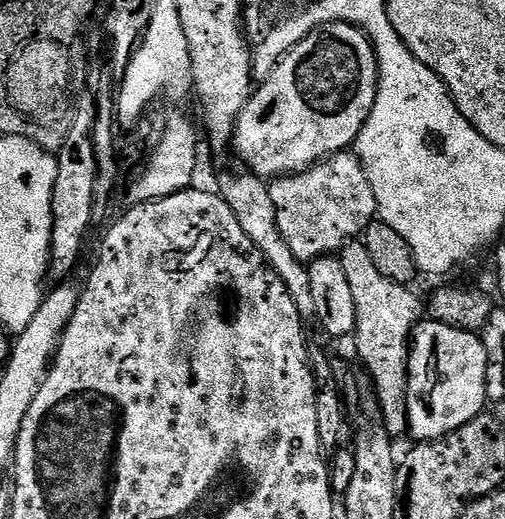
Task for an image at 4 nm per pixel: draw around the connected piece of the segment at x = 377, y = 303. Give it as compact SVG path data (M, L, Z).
M352 240L338 251L341 268L349 280L353 292L353 304L357 307L357 324L353 341L371 382L375 385L375 398L383 413L382 429L392 436L406 435L407 429L407 351L411 345L411 331L419 325L425 306L419 303L414 289L393 284L373 265L373 259L363 247L362 241Z

